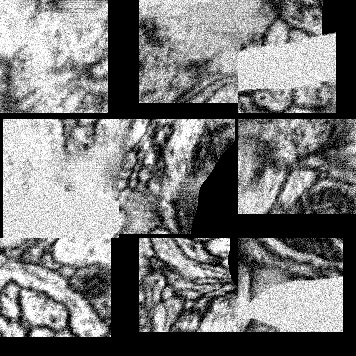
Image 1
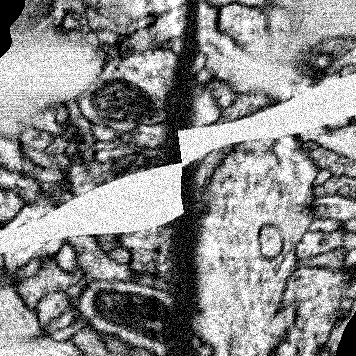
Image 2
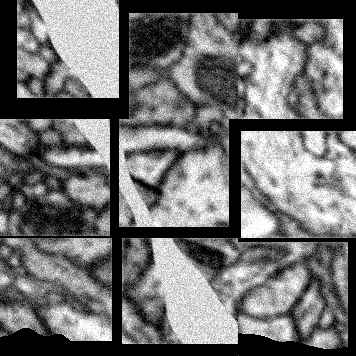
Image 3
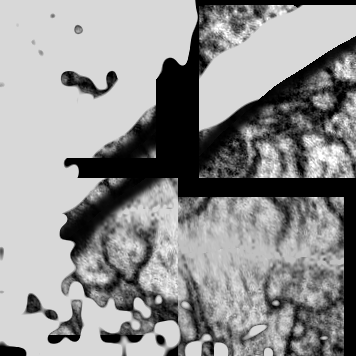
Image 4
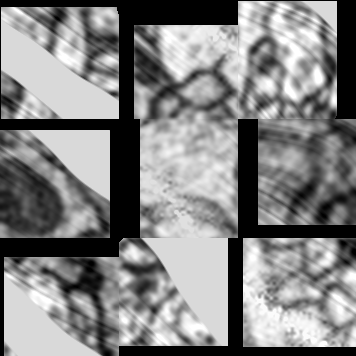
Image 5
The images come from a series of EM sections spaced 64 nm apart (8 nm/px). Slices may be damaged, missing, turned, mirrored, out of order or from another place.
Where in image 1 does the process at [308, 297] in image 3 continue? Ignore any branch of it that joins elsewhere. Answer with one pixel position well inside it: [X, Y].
[8, 300]

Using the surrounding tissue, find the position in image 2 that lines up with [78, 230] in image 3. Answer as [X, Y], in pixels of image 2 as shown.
[144, 99]

